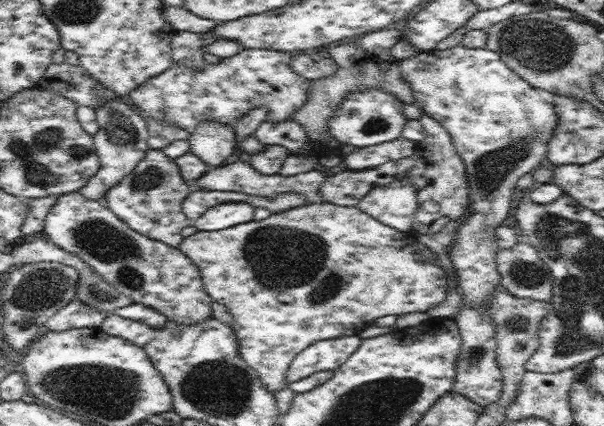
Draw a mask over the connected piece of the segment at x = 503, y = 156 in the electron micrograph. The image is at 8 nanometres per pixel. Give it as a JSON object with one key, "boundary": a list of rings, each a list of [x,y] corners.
{"boundary":[[[463,44],[455,45],[453,48],[439,50],[437,48],[428,51],[421,51],[413,57],[409,57],[399,61],[400,73],[404,78],[405,82],[410,86],[413,91],[413,97],[415,97],[416,103],[424,110],[424,114],[438,120],[444,127],[445,130],[451,135],[455,150],[459,153],[459,156],[463,159],[466,166],[466,177],[468,180],[469,198],[470,198],[470,212],[468,216],[463,218],[462,225],[456,234],[456,242],[450,246],[450,257],[453,261],[457,278],[459,279],[460,285],[459,294],[463,294],[463,307],[461,311],[455,315],[452,319],[455,320],[455,324],[458,326],[459,333],[461,334],[462,347],[459,353],[457,362],[457,375],[454,383],[452,384],[451,391],[457,394],[462,394],[467,398],[470,398],[473,402],[480,404],[485,407],[491,405],[492,402],[499,400],[502,391],[502,375],[498,366],[497,354],[496,354],[496,342],[495,336],[495,325],[493,325],[493,317],[487,315],[487,304],[489,299],[493,296],[494,288],[500,285],[501,275],[496,267],[496,254],[498,253],[498,246],[496,243],[496,234],[494,233],[498,226],[501,225],[503,220],[509,216],[507,212],[509,209],[514,207],[512,203],[513,192],[516,188],[517,180],[521,178],[527,172],[532,173],[534,170],[539,168],[541,162],[545,160],[548,151],[548,142],[553,139],[555,127],[558,125],[558,114],[556,113],[555,107],[553,106],[553,94],[546,92],[540,88],[531,86],[526,79],[521,77],[515,71],[511,70],[501,58],[499,53],[490,51],[486,46],[483,48],[469,48]]]}

